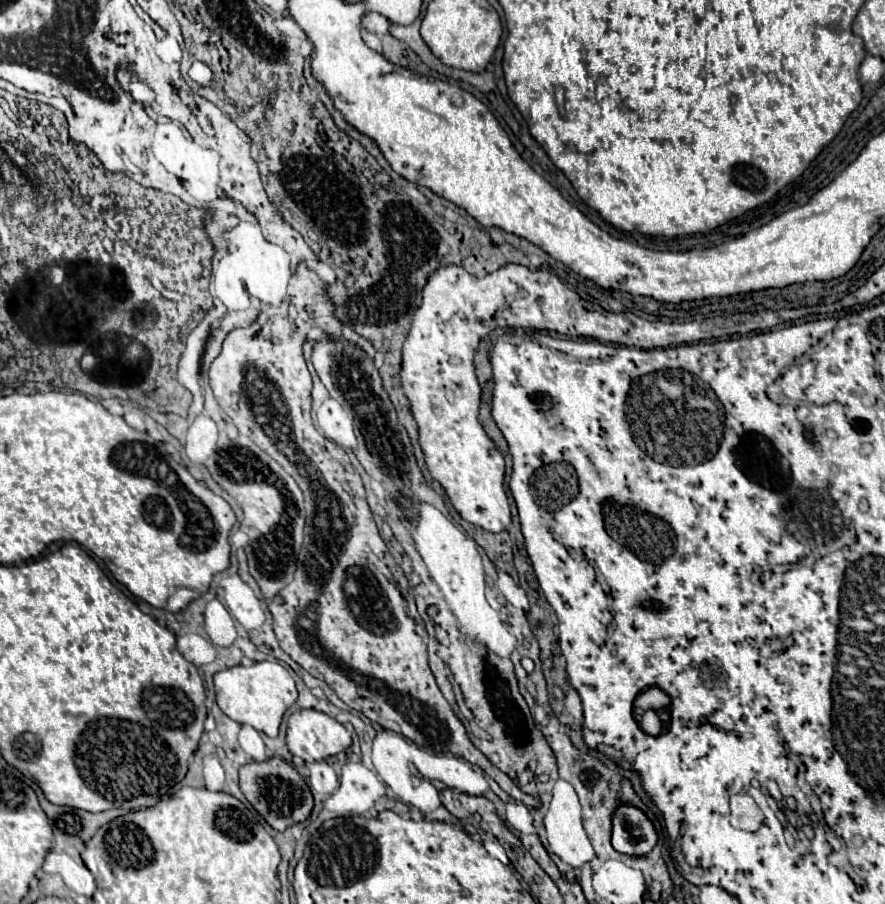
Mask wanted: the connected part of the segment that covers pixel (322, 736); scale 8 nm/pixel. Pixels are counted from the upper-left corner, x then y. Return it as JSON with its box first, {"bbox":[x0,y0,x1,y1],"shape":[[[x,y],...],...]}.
{"bbox":[286,710,352,762],"shape":[[[296,710],[288,718],[286,744],[304,762],[324,760],[352,744],[350,732],[332,716],[318,710]]]}

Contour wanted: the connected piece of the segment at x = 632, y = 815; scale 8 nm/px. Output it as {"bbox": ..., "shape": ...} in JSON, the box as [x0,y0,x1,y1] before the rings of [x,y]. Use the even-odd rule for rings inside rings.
{"bbox":[612,804,656,856],"shape":[[[620,804],[612,818],[612,846],[628,856],[644,856],[656,846],[656,830],[652,822],[634,806]]]}

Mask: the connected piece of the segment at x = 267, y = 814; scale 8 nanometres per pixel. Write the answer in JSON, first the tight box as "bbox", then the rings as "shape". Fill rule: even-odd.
{"bbox":[240,758,314,830],"shape":[[[270,758],[266,762],[250,762],[240,768],[240,790],[246,800],[256,808],[256,812],[274,828],[286,830],[296,822],[304,822],[314,806],[310,788],[304,778],[296,772],[294,766],[284,762],[282,758]]]}

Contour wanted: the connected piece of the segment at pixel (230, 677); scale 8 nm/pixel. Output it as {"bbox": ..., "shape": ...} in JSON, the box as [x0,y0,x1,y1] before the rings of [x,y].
{"bbox":[214,662,296,738],"shape":[[[256,662],[252,666],[232,666],[214,674],[216,702],[220,710],[240,724],[248,724],[270,738],[278,736],[278,728],[284,712],[296,702],[296,686],[288,670],[278,662]]]}

